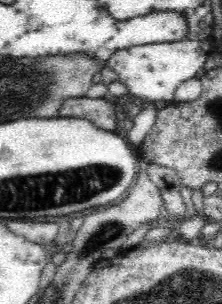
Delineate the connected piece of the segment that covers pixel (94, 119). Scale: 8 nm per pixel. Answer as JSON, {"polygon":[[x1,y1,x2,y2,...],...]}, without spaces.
{"polygon":[[69,98,61,104,58,116,64,118,86,118,94,126,102,128,108,132,113,132,116,128,116,113,113,104,108,98]]}

